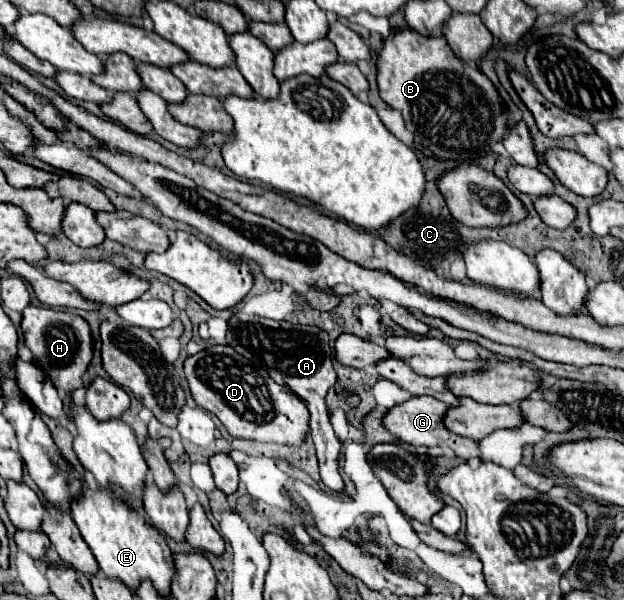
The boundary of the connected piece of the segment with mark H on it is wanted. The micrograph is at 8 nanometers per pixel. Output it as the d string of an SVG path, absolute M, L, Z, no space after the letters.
M26 306L22 312L22 332L24 332L24 342L34 354L36 364L52 380L56 390L72 392L76 388L84 388L82 374L86 372L92 360L92 336L90 336L90 326L84 318L64 310Z

